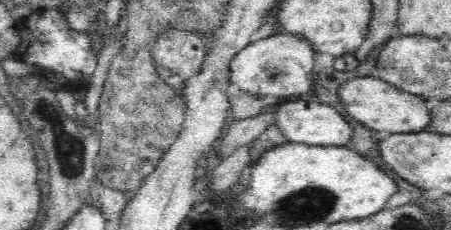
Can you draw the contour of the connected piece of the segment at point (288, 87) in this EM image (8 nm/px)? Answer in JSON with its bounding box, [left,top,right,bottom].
[231,31,319,99]

